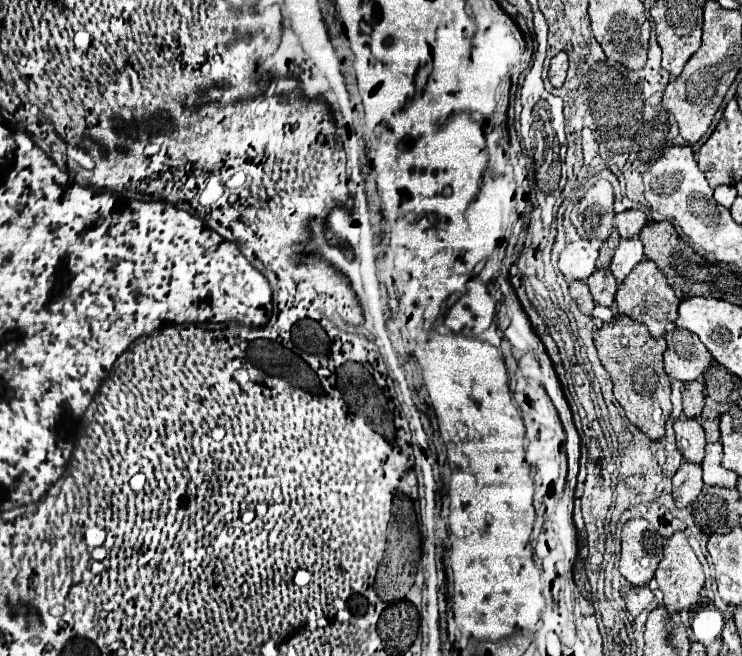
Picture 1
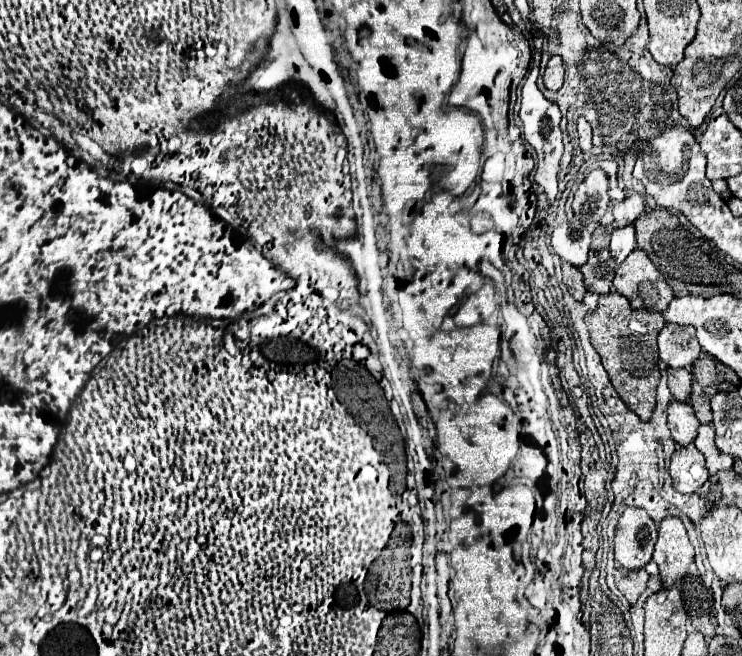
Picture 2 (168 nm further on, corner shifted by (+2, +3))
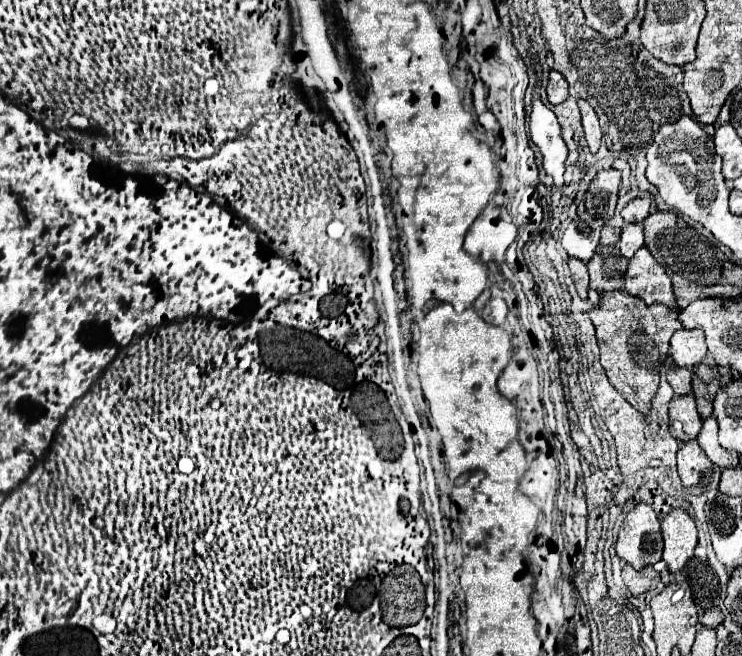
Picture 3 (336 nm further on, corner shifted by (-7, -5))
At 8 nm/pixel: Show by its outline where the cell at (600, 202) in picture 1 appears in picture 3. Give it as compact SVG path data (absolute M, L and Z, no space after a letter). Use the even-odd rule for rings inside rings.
M619 170L599 172L587 188L585 208L597 220L611 220L617 206L617 190L621 182Z

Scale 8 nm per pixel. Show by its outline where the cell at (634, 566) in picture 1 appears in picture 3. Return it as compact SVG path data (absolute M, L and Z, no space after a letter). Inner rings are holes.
M637 504L625 516L615 550L617 556L631 564L635 570L641 570L661 560L661 524L649 504Z

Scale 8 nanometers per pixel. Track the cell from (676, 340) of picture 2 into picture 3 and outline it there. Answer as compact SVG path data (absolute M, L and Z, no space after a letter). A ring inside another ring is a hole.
M677 330L671 336L671 356L677 366L693 370L707 354L705 336L699 330Z

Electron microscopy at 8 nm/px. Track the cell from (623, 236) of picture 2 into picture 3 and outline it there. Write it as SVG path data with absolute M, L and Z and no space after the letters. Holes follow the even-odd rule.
M625 224L619 240L621 254L629 260L643 246L643 226L641 224Z

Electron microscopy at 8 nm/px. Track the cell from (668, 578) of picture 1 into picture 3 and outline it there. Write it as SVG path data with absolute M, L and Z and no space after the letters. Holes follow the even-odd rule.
M675 508L661 520L661 532L665 540L663 560L667 562L669 572L677 574L693 558L693 550L697 546L695 522L685 510Z

